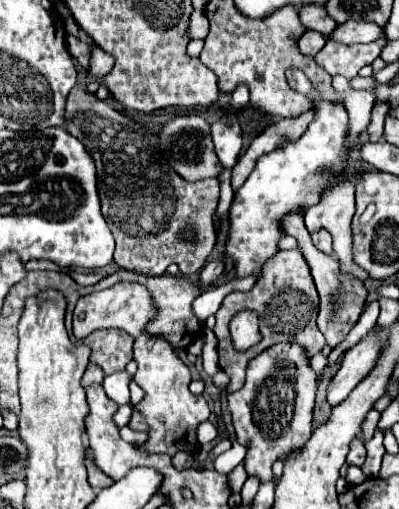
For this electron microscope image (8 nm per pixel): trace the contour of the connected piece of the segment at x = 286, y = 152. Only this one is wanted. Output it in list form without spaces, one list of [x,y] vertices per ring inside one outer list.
[[[288,69],[286,79],[292,89],[304,93],[314,103],[312,109],[316,111],[316,115],[298,141],[260,157],[246,183],[234,195],[230,209],[232,227],[230,239],[226,243],[226,255],[234,261],[236,277],[246,277],[252,273],[256,273],[256,277],[260,275],[262,265],[266,263],[266,259],[276,255],[278,241],[284,235],[280,229],[280,219],[292,209],[308,209],[310,205],[314,205],[320,197],[320,189],[328,185],[328,179],[336,173],[336,169],[343,168],[346,175],[352,177],[355,182],[358,182],[358,173],[362,171],[358,147],[352,149],[352,157],[348,163],[340,157],[344,133],[348,133],[346,109],[340,107],[338,101],[326,101],[318,97],[310,79],[300,69]]]

